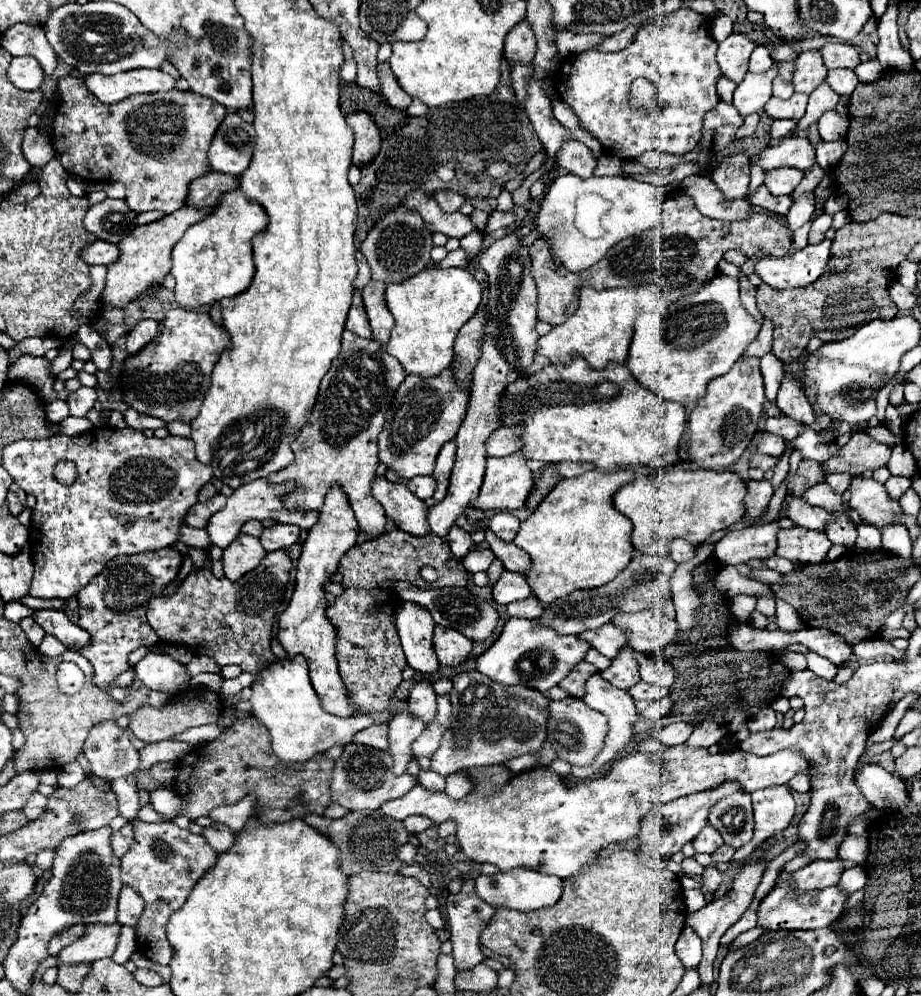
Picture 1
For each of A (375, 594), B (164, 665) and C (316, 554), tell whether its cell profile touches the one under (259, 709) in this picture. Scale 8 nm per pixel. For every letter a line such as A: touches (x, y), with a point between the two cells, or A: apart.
A: touches (364, 713)
B: apart
C: touches (314, 689)

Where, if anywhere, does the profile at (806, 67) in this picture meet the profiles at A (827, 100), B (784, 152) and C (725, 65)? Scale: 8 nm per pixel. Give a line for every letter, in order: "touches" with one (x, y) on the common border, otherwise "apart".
A: touches (817, 86)
B: apart
C: apart

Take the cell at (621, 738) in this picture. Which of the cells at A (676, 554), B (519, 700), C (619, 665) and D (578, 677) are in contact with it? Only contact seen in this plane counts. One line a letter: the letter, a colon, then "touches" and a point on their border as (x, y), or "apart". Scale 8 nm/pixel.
A: apart
B: apart
C: touches (612, 684)
D: touches (585, 683)

